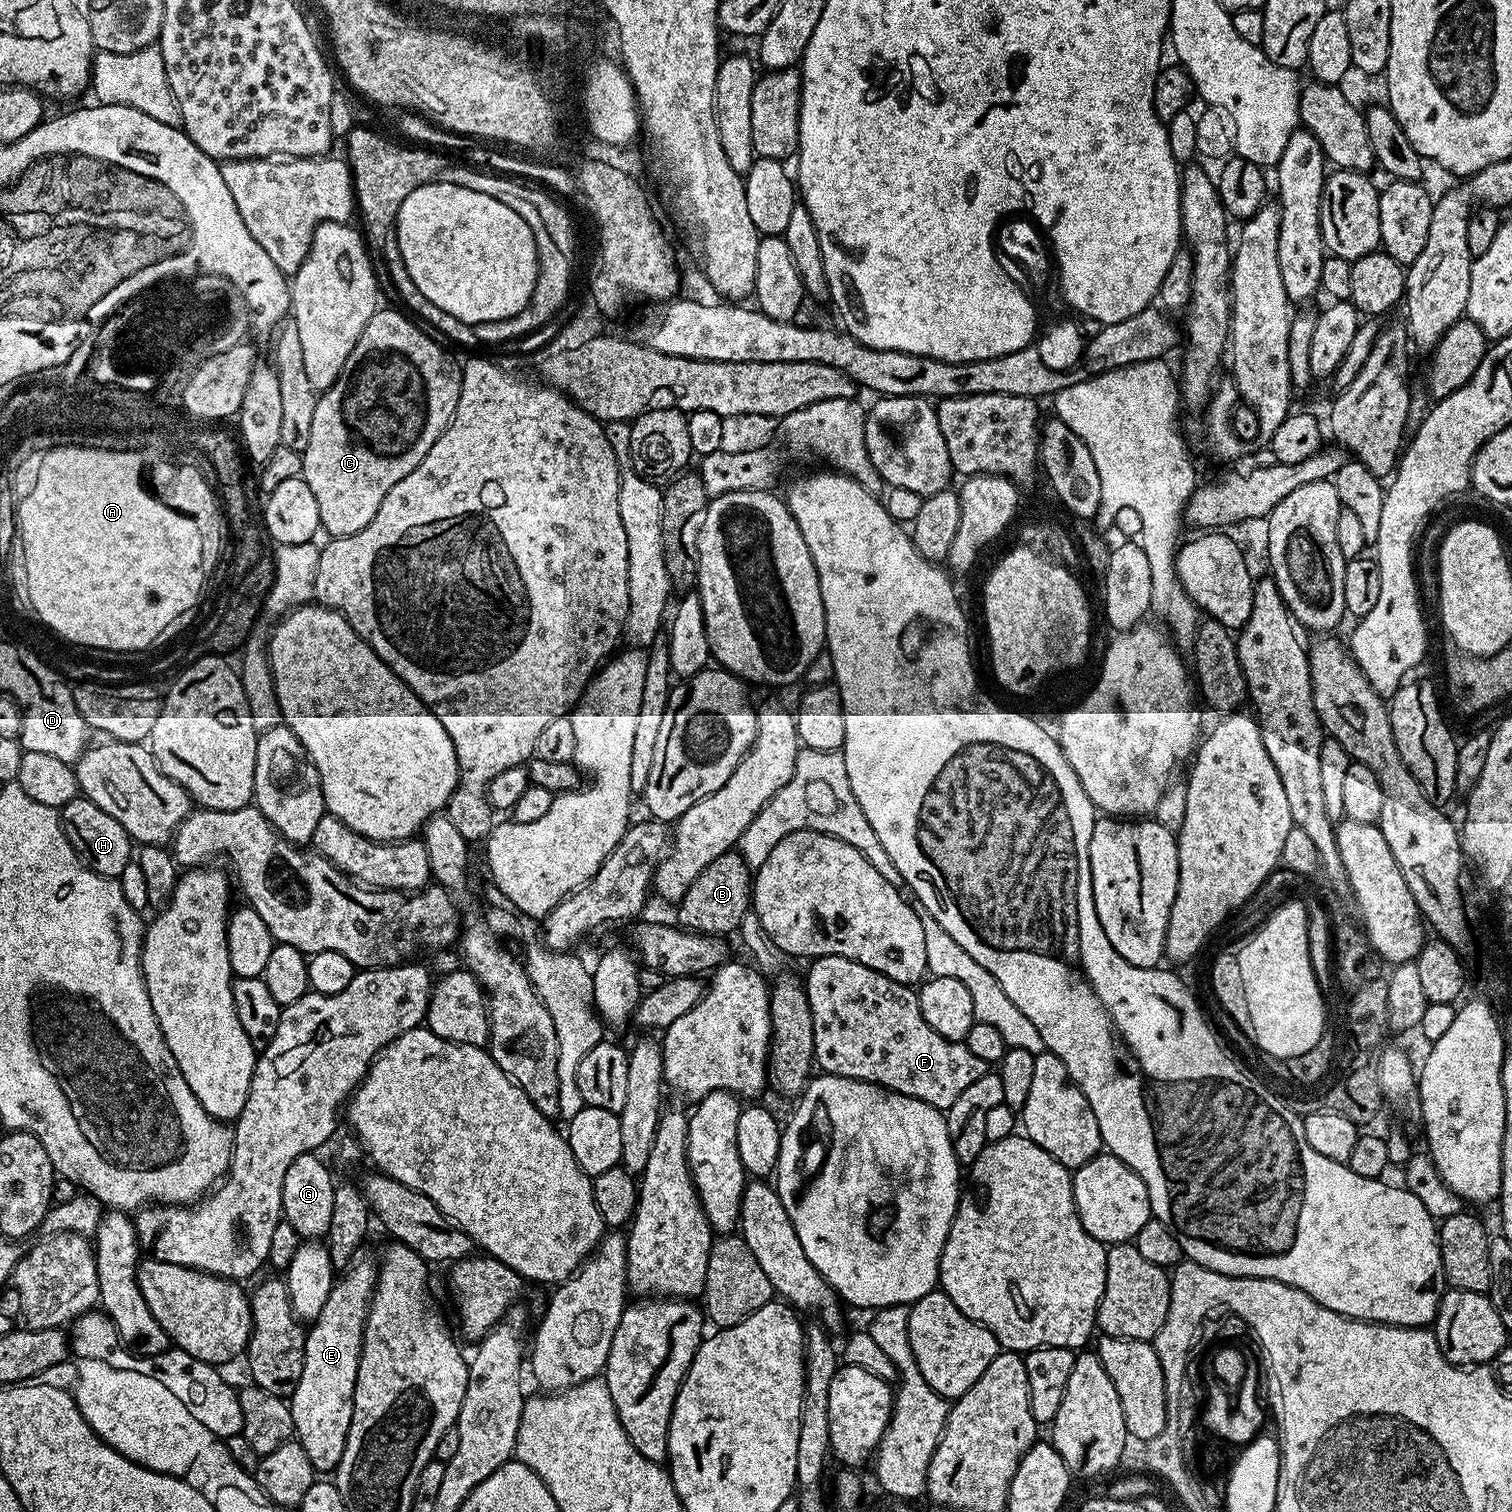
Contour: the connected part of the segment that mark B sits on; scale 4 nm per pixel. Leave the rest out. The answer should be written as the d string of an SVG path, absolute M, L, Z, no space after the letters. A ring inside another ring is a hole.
M733 850L714 858L698 878L686 890L686 894L678 901L680 908L675 919L679 927L690 932L705 932L707 936L727 937L728 932L735 933L739 929L744 916L749 915L752 906L753 869L739 851Z

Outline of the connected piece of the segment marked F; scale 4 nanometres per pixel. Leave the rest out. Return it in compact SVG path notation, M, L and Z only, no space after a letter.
M817 956L809 964L812 965L808 968L806 991L814 1022L814 1060L821 1073L879 1084L881 1088L906 1094L909 1100L921 1100L931 1108L947 1110L954 1106L962 1090L990 1071L989 1064L970 1054L964 1043L942 1038L938 1030L930 1027L930 1022L922 1018L915 987L886 978L884 972L870 970L862 962L841 956Z

